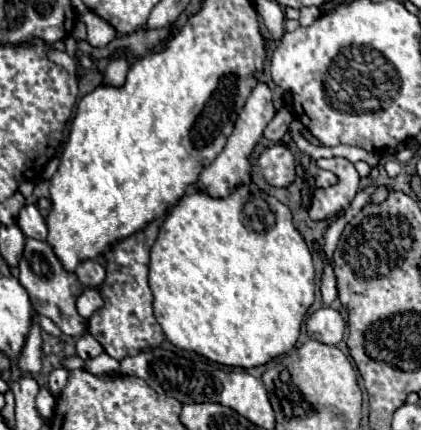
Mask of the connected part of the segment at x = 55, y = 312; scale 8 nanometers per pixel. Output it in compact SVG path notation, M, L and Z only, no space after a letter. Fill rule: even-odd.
M27 239L25 241L25 251L23 251L23 257L19 261L19 283L29 293L33 309L39 315L49 317L65 335L73 335L73 337L83 335L83 331L87 327L85 325L87 321L81 319L81 315L77 313L77 307L75 307L77 295L81 295L83 285L79 283L77 275L67 273L63 269L61 261L55 257L49 243L37 241L37 239ZM73 285L75 285L75 295L73 295ZM71 295L73 295L73 301L71 301Z

